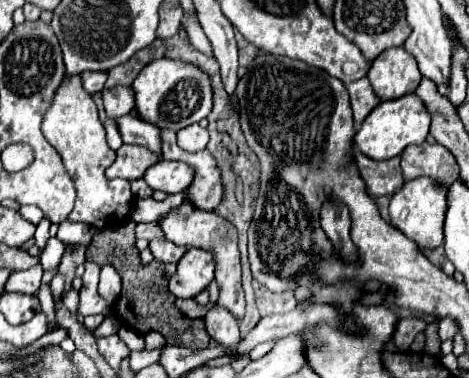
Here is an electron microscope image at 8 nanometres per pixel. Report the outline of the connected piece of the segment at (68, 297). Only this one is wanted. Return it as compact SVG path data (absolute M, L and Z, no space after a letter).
M74 288L64 290L62 296L60 296L60 300L64 302L64 306L66 306L70 312L76 312L76 306L78 306L78 292L76 292Z

